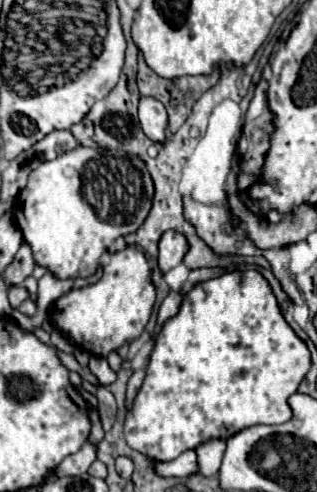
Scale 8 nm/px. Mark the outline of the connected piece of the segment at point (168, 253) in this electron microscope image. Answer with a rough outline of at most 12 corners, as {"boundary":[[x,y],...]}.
{"boundary":[[165,231],[159,241],[159,267],[173,269],[187,255],[187,237]]}

